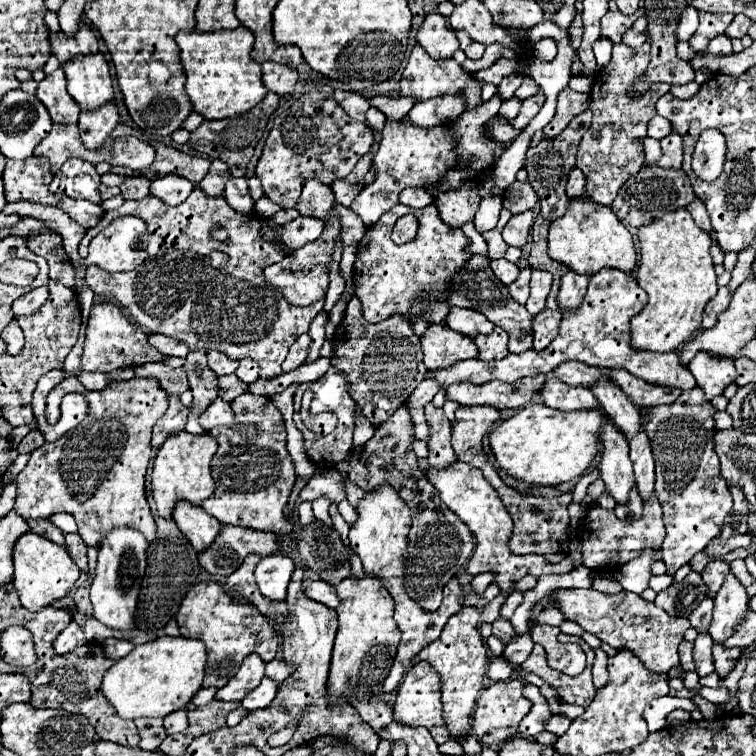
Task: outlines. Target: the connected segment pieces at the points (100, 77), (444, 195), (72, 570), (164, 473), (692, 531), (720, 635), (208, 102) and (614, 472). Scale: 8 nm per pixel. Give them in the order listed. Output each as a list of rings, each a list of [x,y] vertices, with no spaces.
[[[100,52],[68,60],[62,70],[68,80],[68,94],[82,110],[94,110],[114,98],[110,68]]]
[[[468,182],[460,188],[452,188],[448,192],[438,192],[434,198],[434,206],[438,208],[440,218],[452,226],[460,228],[464,222],[472,220],[480,204],[480,194],[476,184]]]
[[[26,532],[16,542],[14,568],[16,568],[14,570],[14,588],[20,596],[20,604],[30,612],[38,612],[38,610],[50,606],[54,600],[66,598],[80,576],[80,570],[74,564],[74,560],[70,560],[70,554],[66,552],[66,548],[62,548],[42,536],[34,536],[34,532]]]
[[[186,430],[172,434],[164,440],[164,444],[158,450],[158,456],[154,460],[152,468],[152,496],[158,508],[158,514],[162,518],[172,516],[172,508],[178,500],[188,500],[192,504],[200,504],[214,492],[214,480],[210,476],[210,460],[216,452],[216,440],[204,432],[204,434],[190,434]]]
[[[686,390],[676,402],[650,408],[650,412],[654,416],[650,416],[644,432],[652,442],[656,460],[654,492],[664,510],[666,540],[662,544],[662,562],[666,564],[666,574],[674,574],[722,532],[724,518],[732,510],[732,496],[726,480],[720,476],[720,462],[714,452],[716,426],[712,414],[716,410],[704,400],[702,390]]]
[[[730,572],[722,588],[714,596],[714,620],[710,626],[710,636],[714,642],[724,642],[734,634],[734,626],[740,624],[748,608],[748,594],[740,580]]]
[[[238,26],[236,30],[218,30],[218,32],[178,32],[176,44],[180,48],[180,62],[186,74],[186,94],[194,112],[206,120],[222,120],[234,114],[248,112],[264,96],[260,64],[250,58],[254,36],[248,28]]]
[[[610,418],[604,420],[598,438],[602,444],[602,458],[598,466],[600,478],[606,484],[606,492],[616,498],[618,504],[624,504],[628,500],[630,488],[634,486],[634,472],[628,456],[628,440],[610,422]]]

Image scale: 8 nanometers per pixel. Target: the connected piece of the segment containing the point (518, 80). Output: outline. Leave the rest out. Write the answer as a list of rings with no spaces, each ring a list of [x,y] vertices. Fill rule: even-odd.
[[[510,74],[510,76],[506,76],[506,78],[502,80],[502,84],[498,86],[498,96],[500,96],[502,100],[512,98],[514,92],[516,92],[516,88],[522,84],[522,80],[524,80],[522,74]]]

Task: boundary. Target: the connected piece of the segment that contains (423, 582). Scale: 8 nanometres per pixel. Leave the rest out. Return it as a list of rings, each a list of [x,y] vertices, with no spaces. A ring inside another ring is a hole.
[[[402,406],[386,424],[382,424],[382,428],[376,428],[374,438],[370,438],[362,450],[360,462],[346,474],[346,478],[358,484],[364,492],[372,492],[372,488],[380,484],[390,484],[410,506],[412,528],[408,534],[404,588],[424,612],[434,612],[442,604],[442,588],[470,560],[474,552],[474,536],[470,528],[440,500],[436,488],[426,480],[418,466],[418,458],[412,452],[412,440],[412,420],[406,412],[406,406]]]

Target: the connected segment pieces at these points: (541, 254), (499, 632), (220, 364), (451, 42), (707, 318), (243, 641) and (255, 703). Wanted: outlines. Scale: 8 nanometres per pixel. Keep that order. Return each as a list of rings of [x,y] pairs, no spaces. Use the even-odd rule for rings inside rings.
[[[538,216],[538,222],[534,222],[532,226],[532,252],[528,256],[528,262],[532,268],[538,268],[538,270],[546,270],[554,276],[554,282],[552,282],[552,290],[548,294],[548,300],[546,300],[546,306],[550,310],[558,308],[556,306],[556,294],[558,294],[558,286],[560,286],[560,278],[568,272],[568,268],[562,268],[562,264],[550,260],[548,256],[548,224]]]
[[[498,618],[498,620],[492,624],[492,628],[494,628],[494,636],[500,638],[502,644],[508,644],[508,642],[514,638],[514,628],[512,628],[512,624],[510,624],[508,620],[504,620],[504,618]]]
[[[210,350],[208,352],[208,366],[216,374],[232,374],[238,368],[238,360],[232,360],[232,358],[228,358],[226,354],[222,354],[218,350]]]
[[[428,14],[424,18],[416,34],[416,40],[420,40],[420,46],[434,60],[452,58],[452,54],[458,50],[458,40],[454,36],[454,30],[448,28],[446,18],[440,14]]]
[[[724,286],[724,288],[720,288],[718,290],[718,294],[706,304],[706,308],[704,308],[704,320],[702,320],[702,328],[712,328],[714,324],[716,324],[716,318],[718,318],[718,314],[722,312],[722,310],[726,310],[728,308],[728,304],[730,304],[730,290]]]
[[[198,582],[194,584],[176,614],[176,622],[180,626],[180,634],[184,638],[196,638],[206,644],[208,660],[206,660],[206,676],[204,676],[204,688],[214,686],[222,688],[228,684],[228,680],[238,672],[242,660],[248,654],[258,654],[264,658],[264,662],[274,660],[278,650],[278,634],[274,628],[270,628],[270,622],[248,602],[238,602],[232,596],[226,594],[226,590],[216,582]]]
[[[262,678],[260,686],[254,688],[244,700],[242,706],[246,710],[256,710],[256,708],[266,708],[268,702],[272,702],[276,696],[276,684],[270,678]]]

